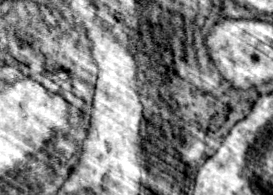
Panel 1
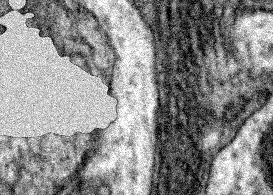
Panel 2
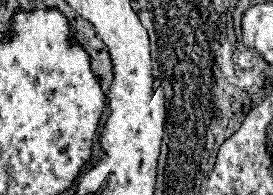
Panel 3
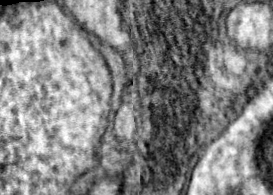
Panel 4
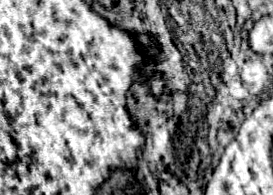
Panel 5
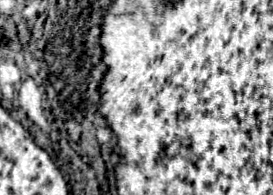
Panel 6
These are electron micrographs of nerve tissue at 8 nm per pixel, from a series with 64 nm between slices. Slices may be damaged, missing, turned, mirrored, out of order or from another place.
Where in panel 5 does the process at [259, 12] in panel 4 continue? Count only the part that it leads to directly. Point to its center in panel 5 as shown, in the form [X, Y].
[270, 34]

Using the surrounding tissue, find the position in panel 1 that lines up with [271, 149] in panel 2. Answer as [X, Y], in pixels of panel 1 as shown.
[257, 158]

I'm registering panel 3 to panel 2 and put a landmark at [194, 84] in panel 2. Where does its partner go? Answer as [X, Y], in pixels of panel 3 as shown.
[199, 76]

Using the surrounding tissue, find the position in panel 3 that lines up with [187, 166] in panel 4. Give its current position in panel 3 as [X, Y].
[205, 167]

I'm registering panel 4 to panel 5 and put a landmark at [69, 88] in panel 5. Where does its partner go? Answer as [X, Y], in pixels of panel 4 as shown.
[63, 106]

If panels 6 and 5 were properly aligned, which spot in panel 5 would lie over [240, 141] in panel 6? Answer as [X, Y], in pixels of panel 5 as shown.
[32, 142]

